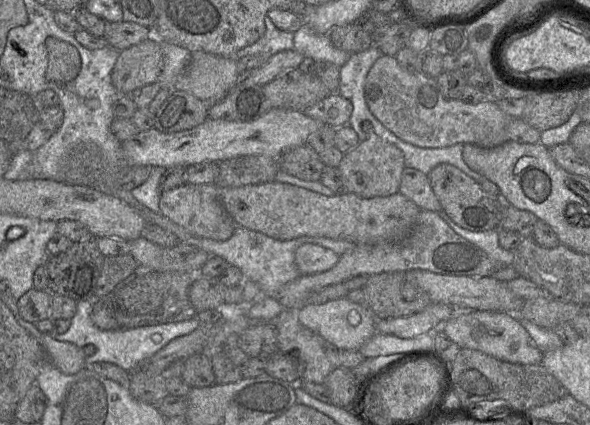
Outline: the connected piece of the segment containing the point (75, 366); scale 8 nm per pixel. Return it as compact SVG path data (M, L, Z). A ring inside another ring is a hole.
M42 334L37 340L46 351L50 362L67 375L85 369L86 357L94 353L94 348L90 345L80 348L72 343L57 341L51 334Z

